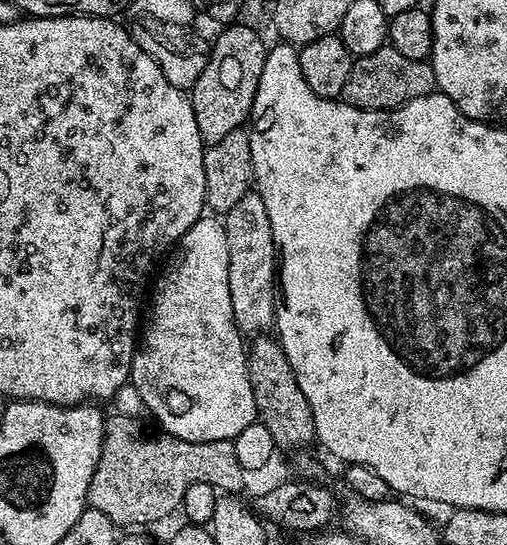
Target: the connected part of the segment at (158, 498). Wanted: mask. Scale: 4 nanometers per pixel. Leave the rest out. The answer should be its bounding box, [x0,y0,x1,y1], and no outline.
[87,414,243,528]

